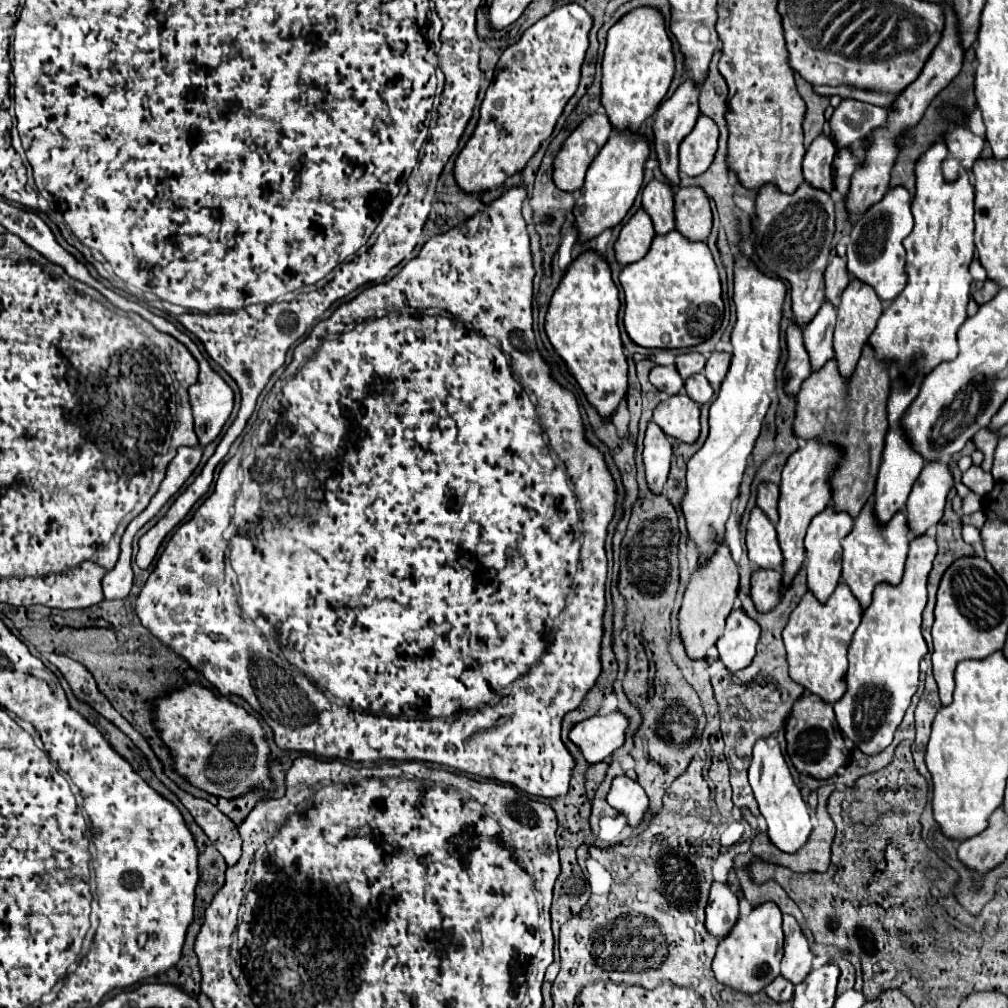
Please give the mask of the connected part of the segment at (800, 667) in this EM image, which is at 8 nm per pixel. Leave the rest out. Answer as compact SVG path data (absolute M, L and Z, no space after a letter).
M840 581L836 591L822 605L812 593L806 593L798 607L792 611L788 625L784 627L784 645L790 677L800 683L806 691L818 695L824 703L836 703L846 691L846 651L854 631L860 625L860 619L860 607L856 607L852 593Z

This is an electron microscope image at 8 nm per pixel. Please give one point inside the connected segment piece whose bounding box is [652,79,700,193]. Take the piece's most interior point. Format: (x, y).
(676, 117)

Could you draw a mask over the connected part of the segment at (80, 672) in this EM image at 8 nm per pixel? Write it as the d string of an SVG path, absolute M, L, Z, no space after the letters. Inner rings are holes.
M48 655L48 661L64 675L64 679L68 681L74 697L82 703L88 703L98 715L102 715L104 719L108 719L110 723L114 723L126 737L132 739L132 743L142 751L142 755L146 757L148 765L152 765L156 761L150 745L142 739L142 735L132 729L132 725L108 703L108 699L104 699L104 695L100 695L98 687L96 687L96 681L92 679L92 675L88 675L88 669L82 667L78 661L66 657L66 655Z

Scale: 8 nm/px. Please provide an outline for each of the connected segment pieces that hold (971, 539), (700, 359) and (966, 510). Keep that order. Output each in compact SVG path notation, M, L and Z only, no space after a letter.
M964 525L962 527L962 539L970 545L982 545L982 539L980 539L980 529L972 527L972 525Z
M682 353L676 357L676 369L682 379L702 373L704 365L706 365L706 357L702 353Z
M968 493L964 499L962 499L962 513L964 515L970 515L974 511L982 509L982 497L976 495L976 493Z

